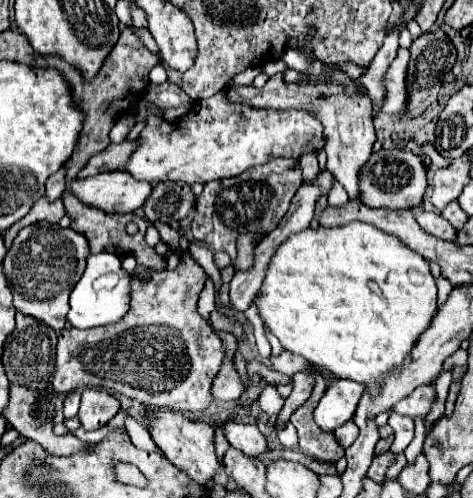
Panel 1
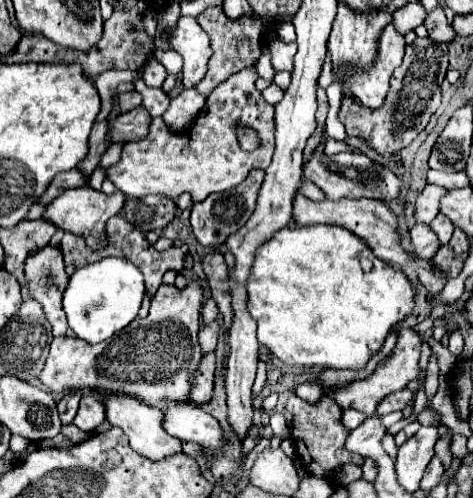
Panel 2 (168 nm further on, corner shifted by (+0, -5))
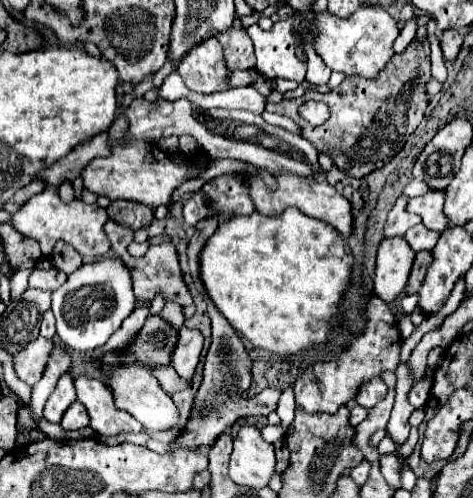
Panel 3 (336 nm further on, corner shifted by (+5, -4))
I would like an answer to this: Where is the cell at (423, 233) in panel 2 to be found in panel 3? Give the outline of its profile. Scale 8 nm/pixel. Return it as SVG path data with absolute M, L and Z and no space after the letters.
M391 237L381 241L377 249L373 293L379 295L387 305L395 305L395 299L405 289L413 259L415 253L407 249L403 237Z

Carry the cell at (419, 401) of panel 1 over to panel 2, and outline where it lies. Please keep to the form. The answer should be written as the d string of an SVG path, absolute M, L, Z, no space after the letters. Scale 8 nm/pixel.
M400 390L400 394L390 394L388 398L384 398L384 402L380 402L378 408L378 416L384 416L388 412L396 412L396 410L404 410L414 398L412 390Z

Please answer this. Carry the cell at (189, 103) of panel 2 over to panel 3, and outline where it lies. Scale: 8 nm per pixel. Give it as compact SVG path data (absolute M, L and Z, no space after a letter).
M255 67L251 71L249 69L247 71L233 71L229 78L229 86L230 88L235 88L253 85L253 81L257 77L259 77L259 73L257 73Z

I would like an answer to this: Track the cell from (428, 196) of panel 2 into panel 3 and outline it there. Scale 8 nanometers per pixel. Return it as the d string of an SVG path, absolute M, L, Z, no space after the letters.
M401 195L401 197L397 199L397 203L393 205L393 209L389 211L387 221L385 221L385 227L383 227L383 237L401 237L403 233L407 233L409 227L421 223L419 217L407 213L407 211L403 209L405 203L407 203L407 197Z

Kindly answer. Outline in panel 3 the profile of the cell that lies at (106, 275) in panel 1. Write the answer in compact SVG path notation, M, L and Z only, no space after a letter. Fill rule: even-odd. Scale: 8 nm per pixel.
M109 257L97 259L93 263L85 263L75 273L71 273L57 291L53 291L51 311L57 319L57 335L59 339L75 351L93 351L107 343L107 339L121 327L123 319L131 315L135 309L135 295L131 287L131 277L119 261L111 261ZM89 289L89 291L87 291ZM97 291L105 291L107 297L97 295ZM113 299L113 303L109 303Z

